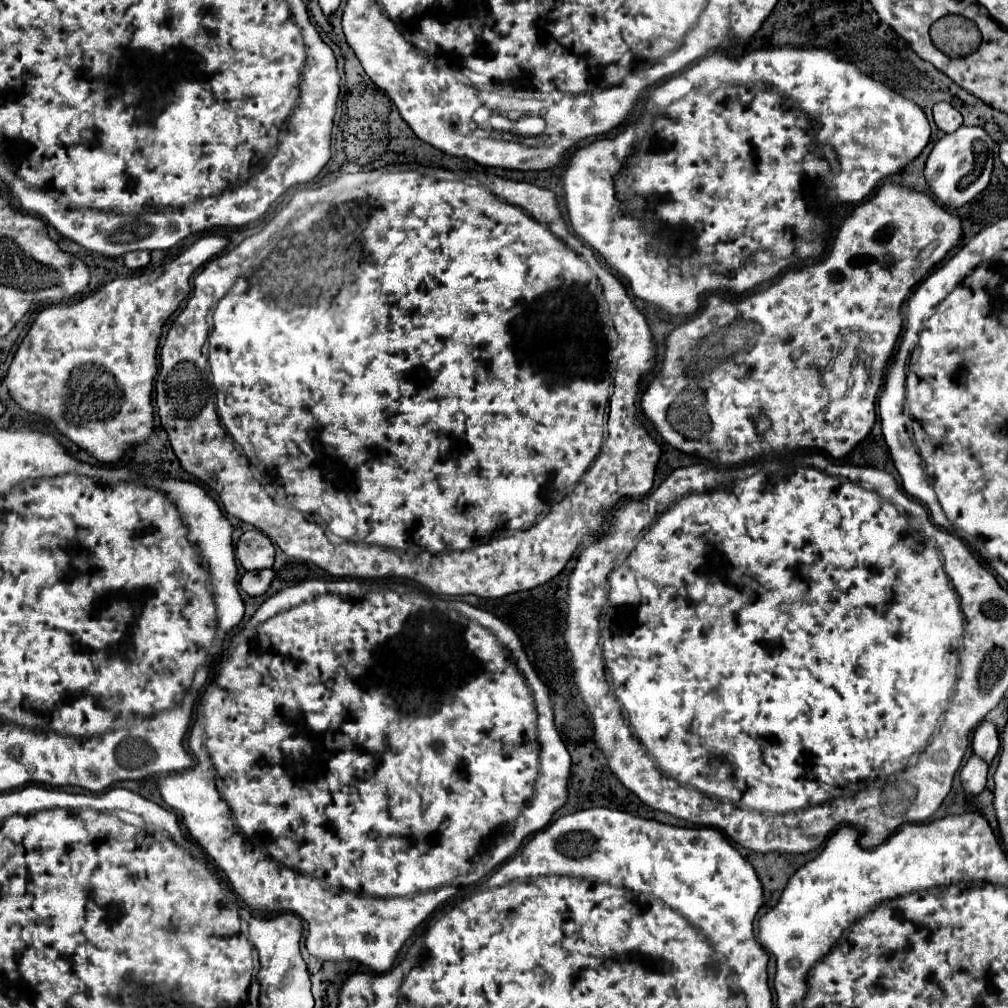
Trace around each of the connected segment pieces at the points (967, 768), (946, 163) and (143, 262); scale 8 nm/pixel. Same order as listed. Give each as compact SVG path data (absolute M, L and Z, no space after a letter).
M973 754L967 764L961 768L961 784L965 788L965 792L969 794L979 794L985 788L987 782L987 762L983 758L979 758L977 754Z
M961 126L953 134L943 136L925 162L925 178L937 200L949 208L959 208L983 192L993 170L993 140L977 126Z
M127 252L125 256L125 266L131 270L145 268L149 264L149 254L147 252Z

